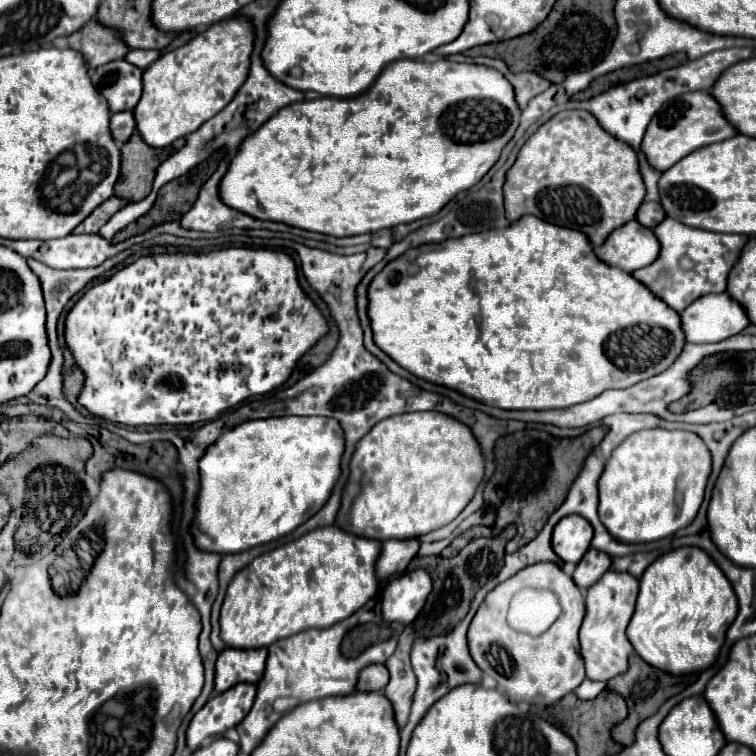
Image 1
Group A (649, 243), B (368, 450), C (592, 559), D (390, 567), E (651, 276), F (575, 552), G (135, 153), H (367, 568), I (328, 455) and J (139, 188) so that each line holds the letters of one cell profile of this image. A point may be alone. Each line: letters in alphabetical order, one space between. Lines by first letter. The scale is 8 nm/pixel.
A
B
C
D
E
F
G J
H
I

